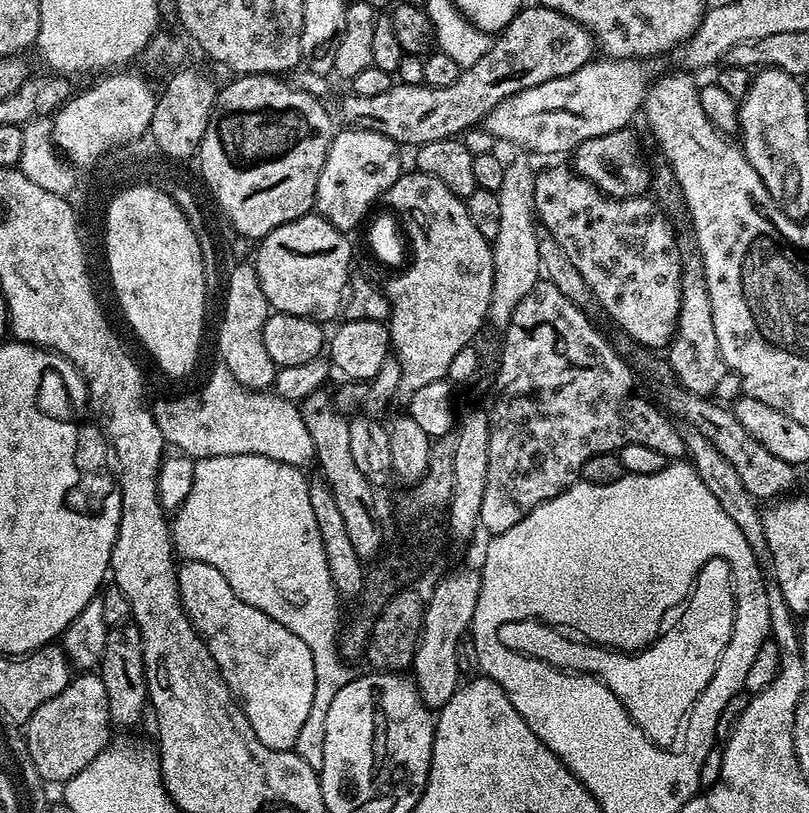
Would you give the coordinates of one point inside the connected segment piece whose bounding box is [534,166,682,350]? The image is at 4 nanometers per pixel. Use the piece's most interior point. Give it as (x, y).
(625, 249)

